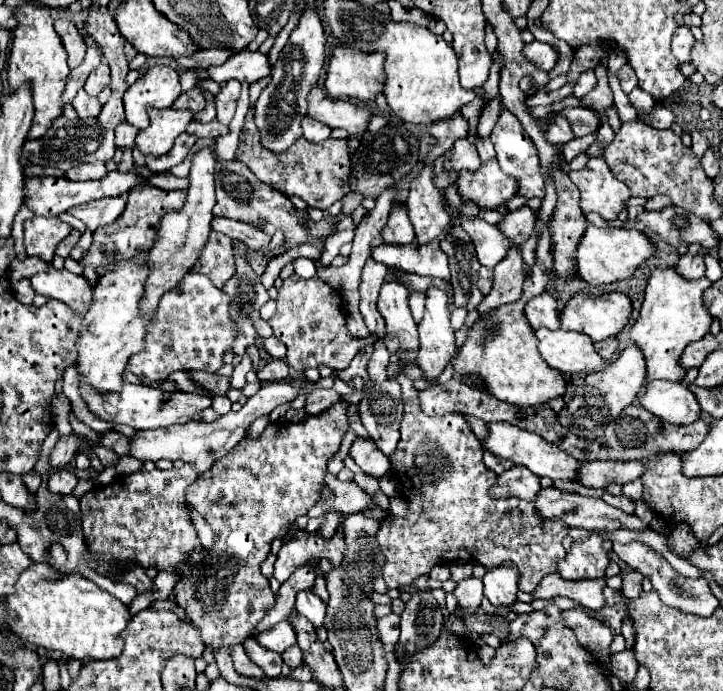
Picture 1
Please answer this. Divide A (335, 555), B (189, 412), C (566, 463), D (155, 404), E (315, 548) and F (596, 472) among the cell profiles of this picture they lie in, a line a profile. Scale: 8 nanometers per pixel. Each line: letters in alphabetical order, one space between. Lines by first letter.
A E
B D
C
F

